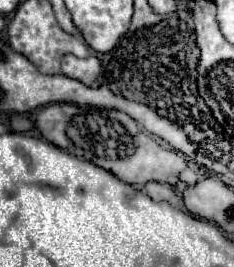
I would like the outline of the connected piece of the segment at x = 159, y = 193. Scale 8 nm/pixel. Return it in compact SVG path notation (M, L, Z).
M147 183L143 187L143 191L153 199L153 201L167 201L171 203L173 207L179 207L181 205L181 199L175 195L175 191L171 189L171 185L165 185L165 183Z

